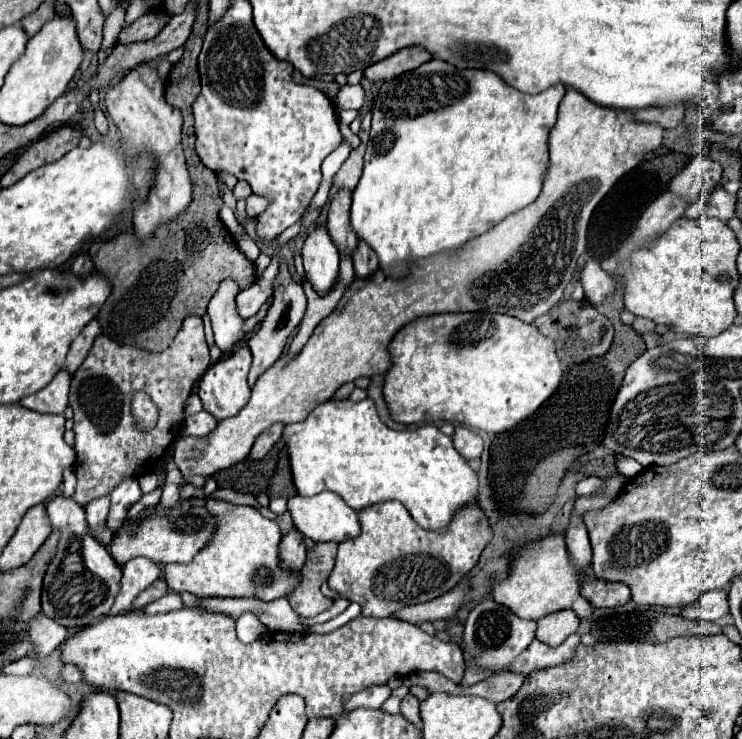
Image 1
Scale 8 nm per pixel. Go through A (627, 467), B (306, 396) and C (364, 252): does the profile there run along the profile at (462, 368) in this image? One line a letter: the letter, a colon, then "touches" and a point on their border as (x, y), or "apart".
A: apart
B: touches (447, 313)
C: apart

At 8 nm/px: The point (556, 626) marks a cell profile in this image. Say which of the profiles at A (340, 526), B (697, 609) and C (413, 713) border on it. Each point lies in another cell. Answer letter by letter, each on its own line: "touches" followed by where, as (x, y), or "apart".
A: apart
B: apart
C: apart

